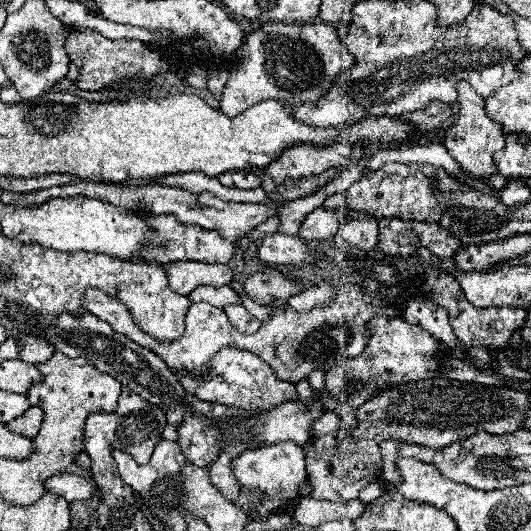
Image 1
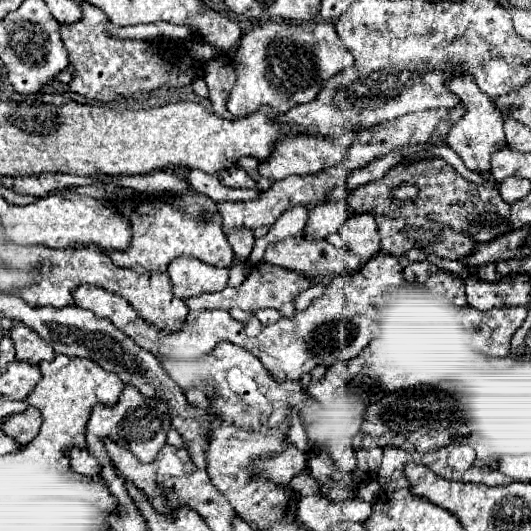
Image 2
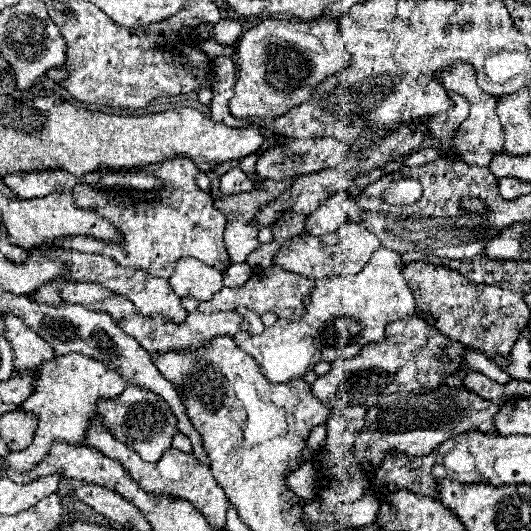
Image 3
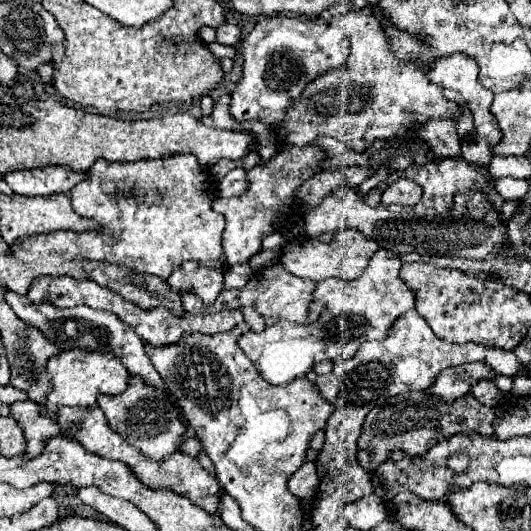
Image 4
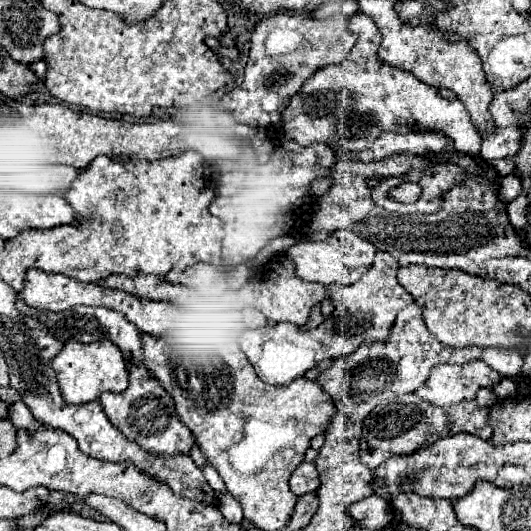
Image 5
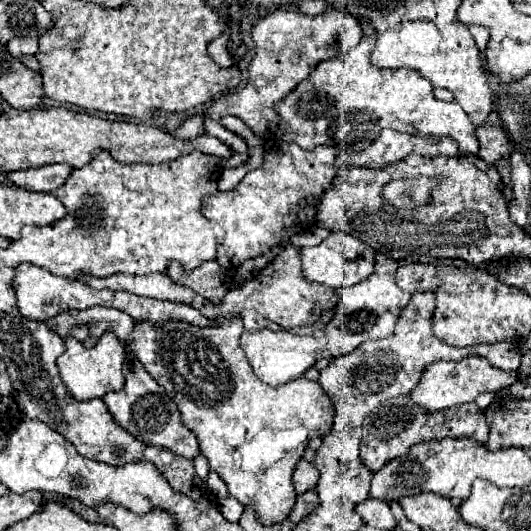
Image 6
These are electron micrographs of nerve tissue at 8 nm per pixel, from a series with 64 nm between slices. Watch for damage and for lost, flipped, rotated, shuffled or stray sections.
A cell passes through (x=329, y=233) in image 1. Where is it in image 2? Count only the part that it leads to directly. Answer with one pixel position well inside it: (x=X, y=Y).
(x=327, y=218)

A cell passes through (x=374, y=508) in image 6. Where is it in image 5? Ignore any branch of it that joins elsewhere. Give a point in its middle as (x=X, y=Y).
(x=374, y=513)

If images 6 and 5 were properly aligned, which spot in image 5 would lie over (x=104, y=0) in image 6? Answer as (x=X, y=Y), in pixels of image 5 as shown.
(x=104, y=0)

